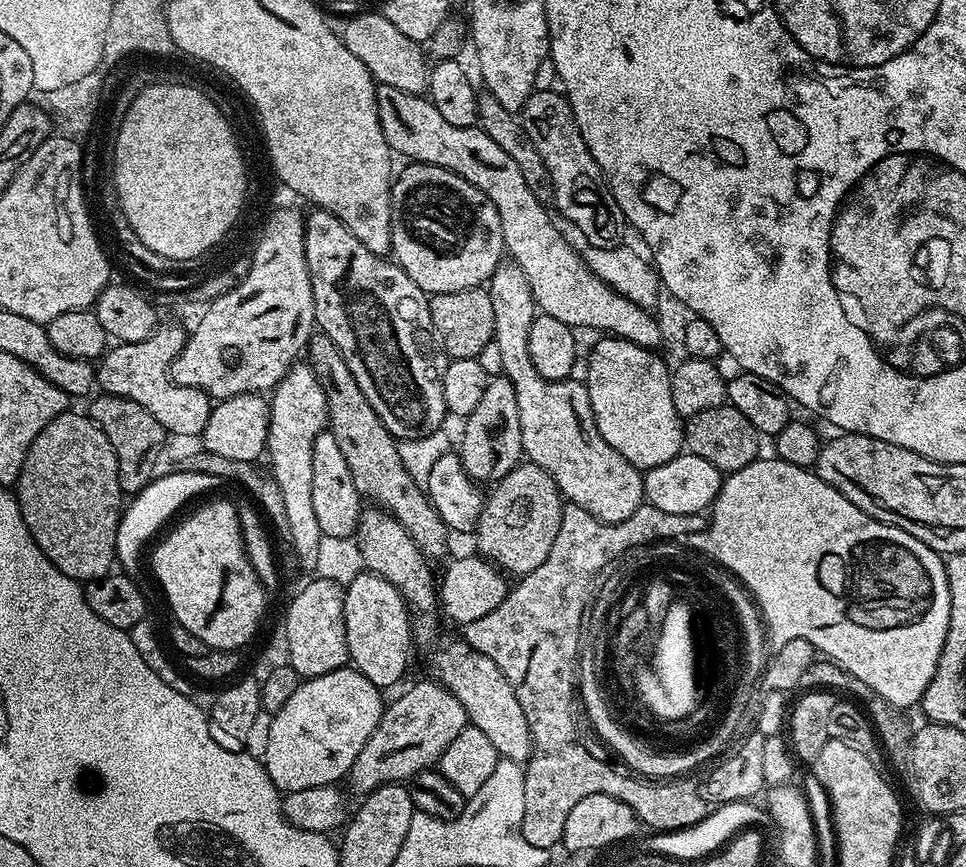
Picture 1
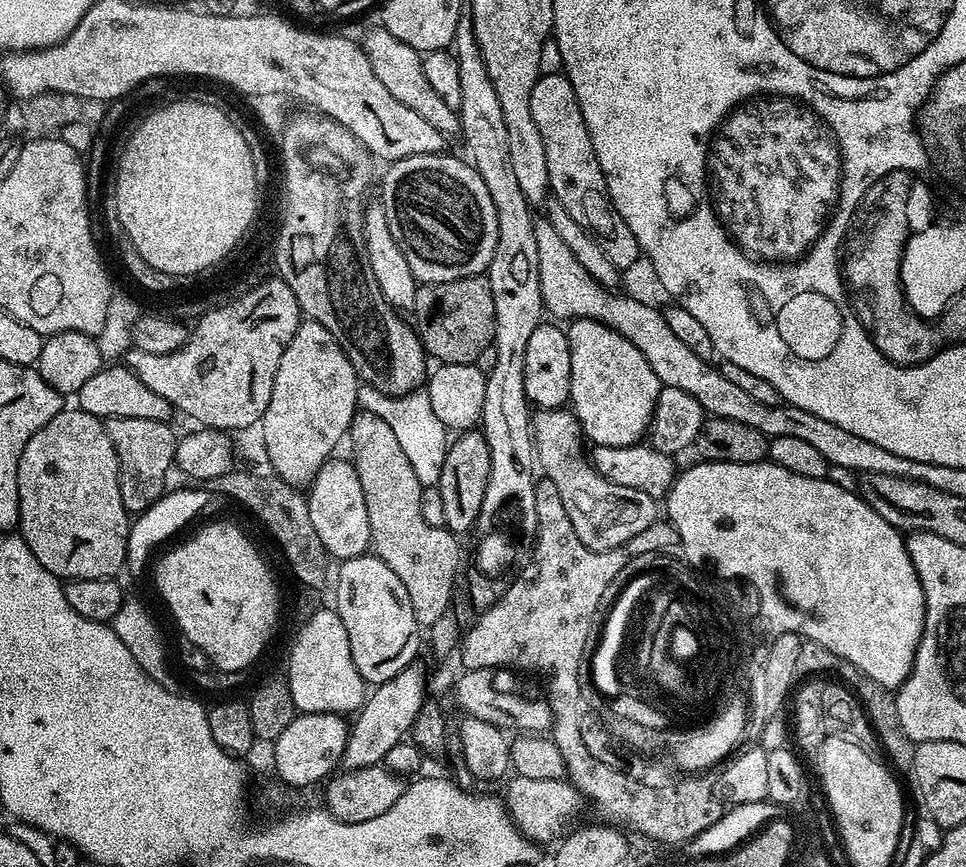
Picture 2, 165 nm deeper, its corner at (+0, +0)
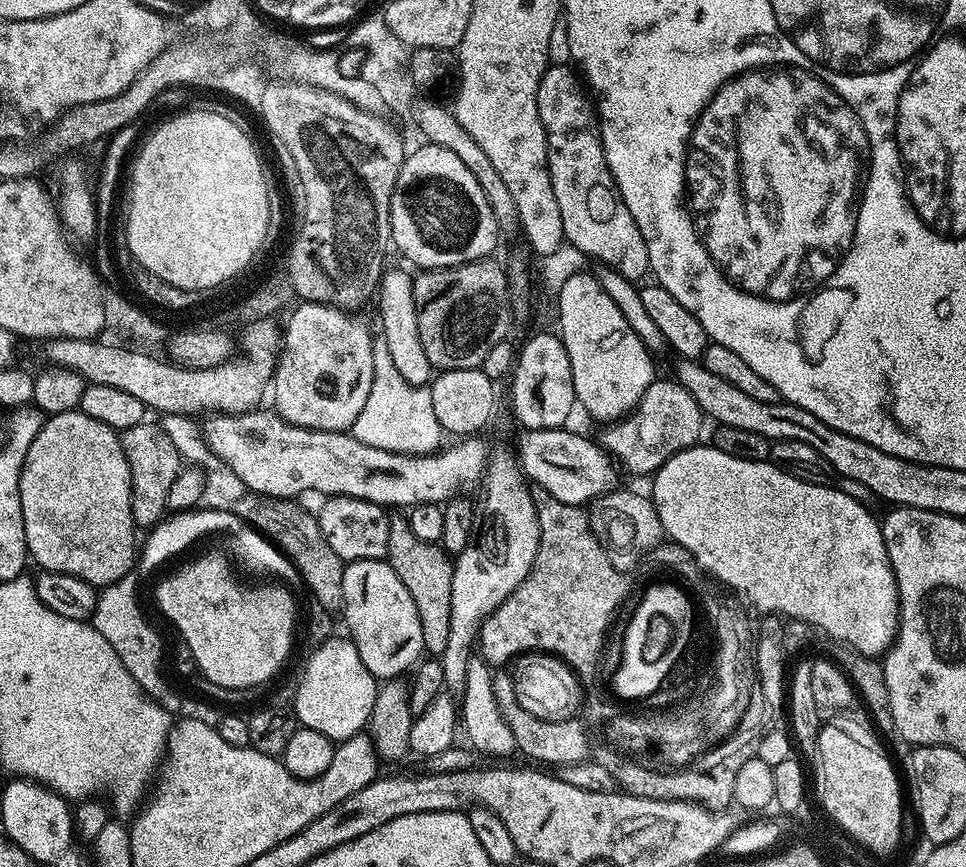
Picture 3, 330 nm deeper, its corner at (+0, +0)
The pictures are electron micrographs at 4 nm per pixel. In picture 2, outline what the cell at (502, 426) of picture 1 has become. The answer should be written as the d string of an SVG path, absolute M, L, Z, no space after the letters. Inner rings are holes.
M469 430L459 433L446 450L446 462L442 462L442 474L438 485L442 494L442 510L446 514L444 527L449 532L463 534L477 527L489 478L490 446L486 446L483 431Z

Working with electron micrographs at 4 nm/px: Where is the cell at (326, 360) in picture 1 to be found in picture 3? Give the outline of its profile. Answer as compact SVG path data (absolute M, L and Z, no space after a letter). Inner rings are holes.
M396 518L390 530L390 546L386 557L388 565L402 578L402 586L410 590L414 606L418 610L418 622L422 622L422 642L424 652L429 657L438 658L450 642L450 586L454 582L452 573L453 557L449 556L439 544L422 542L414 530L408 528L408 521Z

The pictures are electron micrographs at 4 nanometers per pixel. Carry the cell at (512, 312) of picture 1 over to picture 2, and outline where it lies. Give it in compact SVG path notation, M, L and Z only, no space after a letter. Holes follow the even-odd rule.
M567 407L542 408L532 417L532 435L536 441L536 459L543 475L558 486L558 498L562 498L562 506L566 506L566 518L570 518L570 526L574 526L574 534L578 534L578 542L595 552L609 552L615 548L627 546L635 540L642 530L657 523L656 508L658 502L650 498L650 494L642 494L642 490L630 490L630 486L618 486L618 482L610 482L586 459L586 437L580 423L576 421L576 413Z

